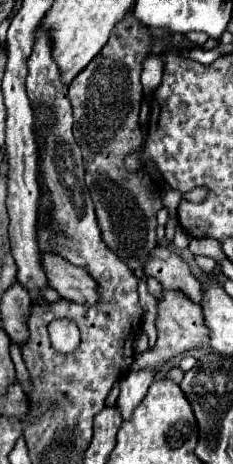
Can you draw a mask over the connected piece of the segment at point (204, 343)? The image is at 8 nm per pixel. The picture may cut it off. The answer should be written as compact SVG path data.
M165 290L161 292L161 300L157 302L157 318L155 318L155 326L159 332L157 344L151 352L143 352L135 358L133 368L145 368L145 366L163 366L169 358L187 352L191 348L207 348L209 350L209 330L203 324L203 314L201 314L201 306L195 304L193 300L189 300L183 292L177 290Z

